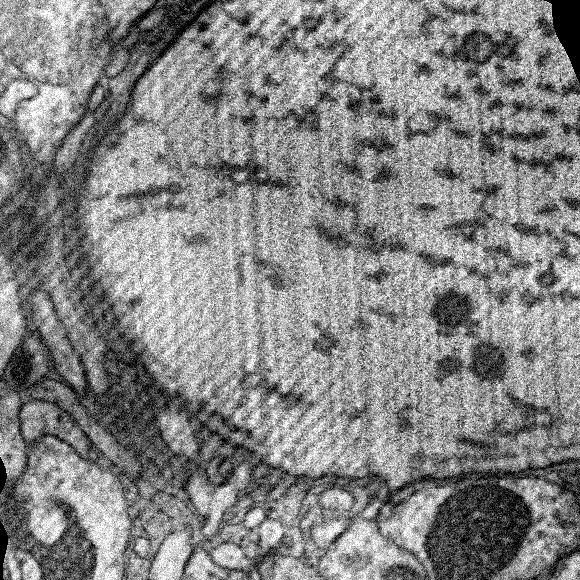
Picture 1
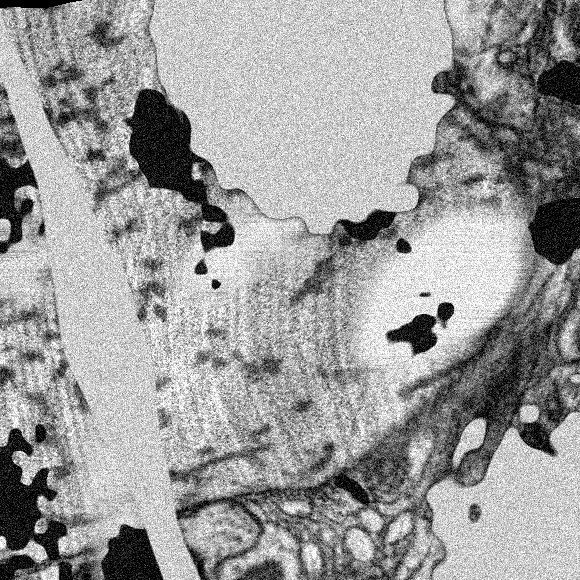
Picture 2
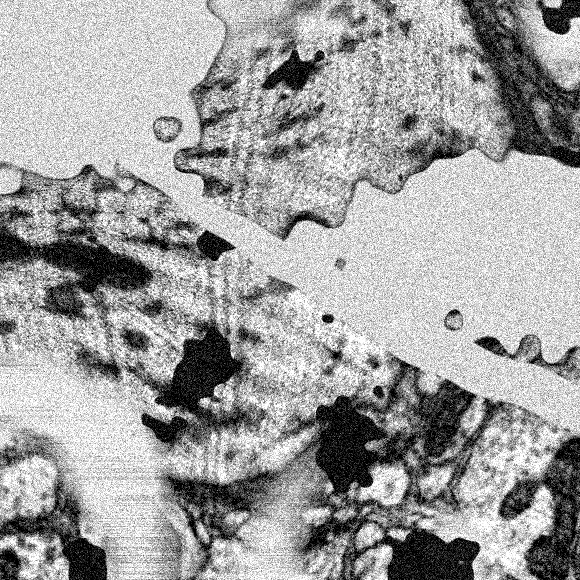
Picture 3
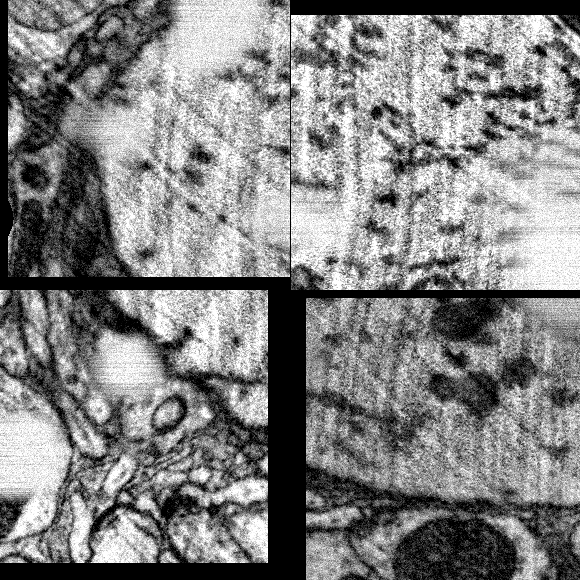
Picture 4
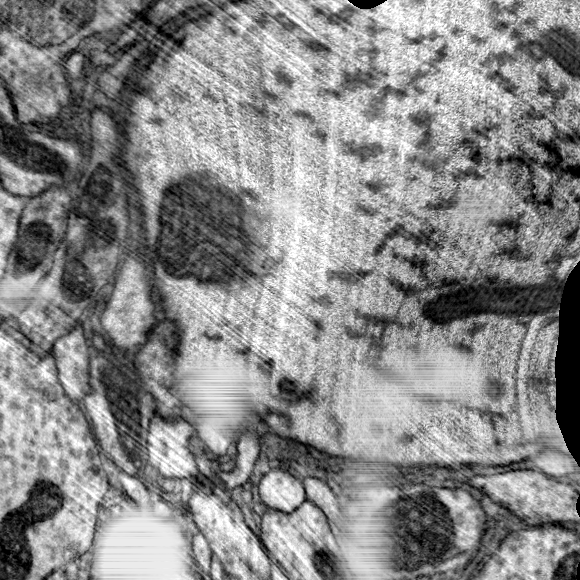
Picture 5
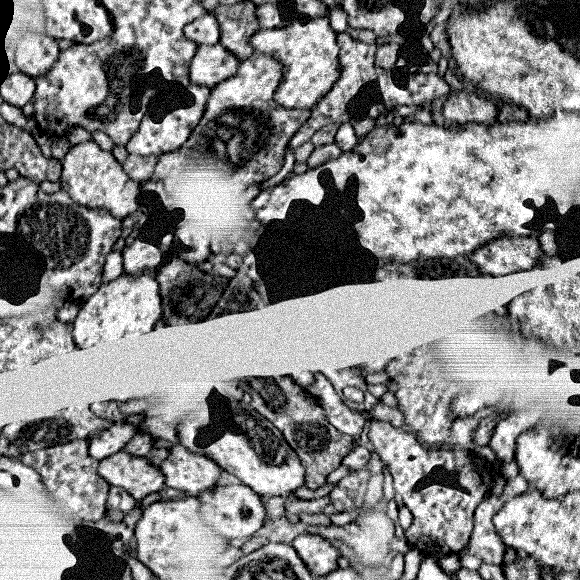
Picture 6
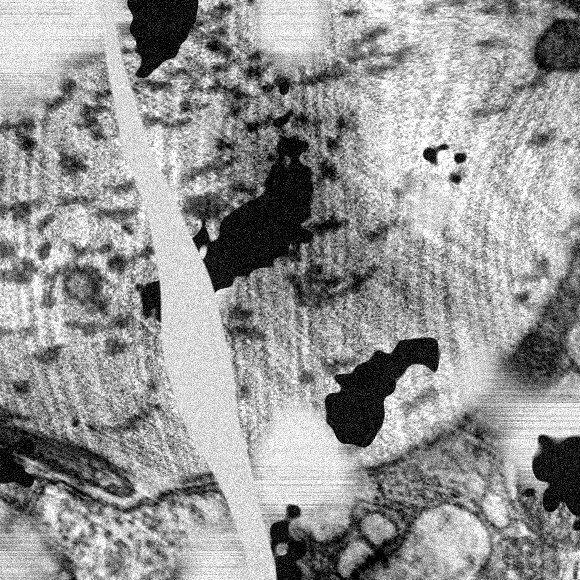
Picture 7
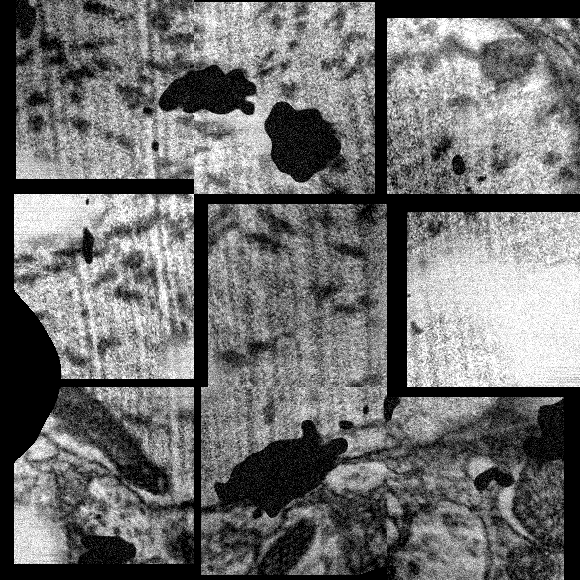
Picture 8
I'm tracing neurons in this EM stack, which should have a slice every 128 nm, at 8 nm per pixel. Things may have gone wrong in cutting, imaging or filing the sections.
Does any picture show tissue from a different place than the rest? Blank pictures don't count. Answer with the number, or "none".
6

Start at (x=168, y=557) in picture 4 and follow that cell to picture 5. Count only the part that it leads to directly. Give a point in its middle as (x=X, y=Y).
(x=200, y=550)

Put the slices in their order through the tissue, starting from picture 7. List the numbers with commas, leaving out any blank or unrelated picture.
7, 8, 2, 1, 4, 3, 5

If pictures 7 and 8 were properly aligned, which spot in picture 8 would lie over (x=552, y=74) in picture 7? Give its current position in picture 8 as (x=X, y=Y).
(x=508, y=86)

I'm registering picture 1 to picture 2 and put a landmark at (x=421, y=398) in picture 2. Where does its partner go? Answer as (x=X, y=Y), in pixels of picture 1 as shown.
(x=179, y=412)

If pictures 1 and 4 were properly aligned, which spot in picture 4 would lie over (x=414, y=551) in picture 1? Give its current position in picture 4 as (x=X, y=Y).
(x=380, y=571)

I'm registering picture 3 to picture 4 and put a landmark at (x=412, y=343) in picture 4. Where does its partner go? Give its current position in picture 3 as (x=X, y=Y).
(x=175, y=306)

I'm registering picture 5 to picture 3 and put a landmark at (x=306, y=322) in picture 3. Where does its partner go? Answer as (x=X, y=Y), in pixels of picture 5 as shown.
(x=277, y=315)

